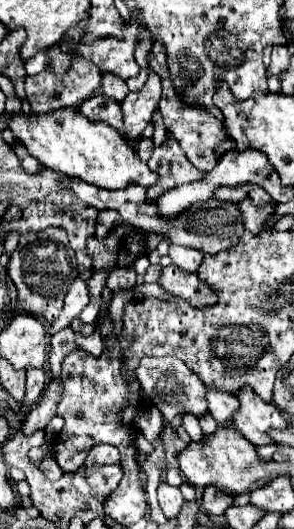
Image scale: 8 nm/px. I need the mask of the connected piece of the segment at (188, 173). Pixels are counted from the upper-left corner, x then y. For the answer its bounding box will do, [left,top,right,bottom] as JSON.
[147,137,205,201]

